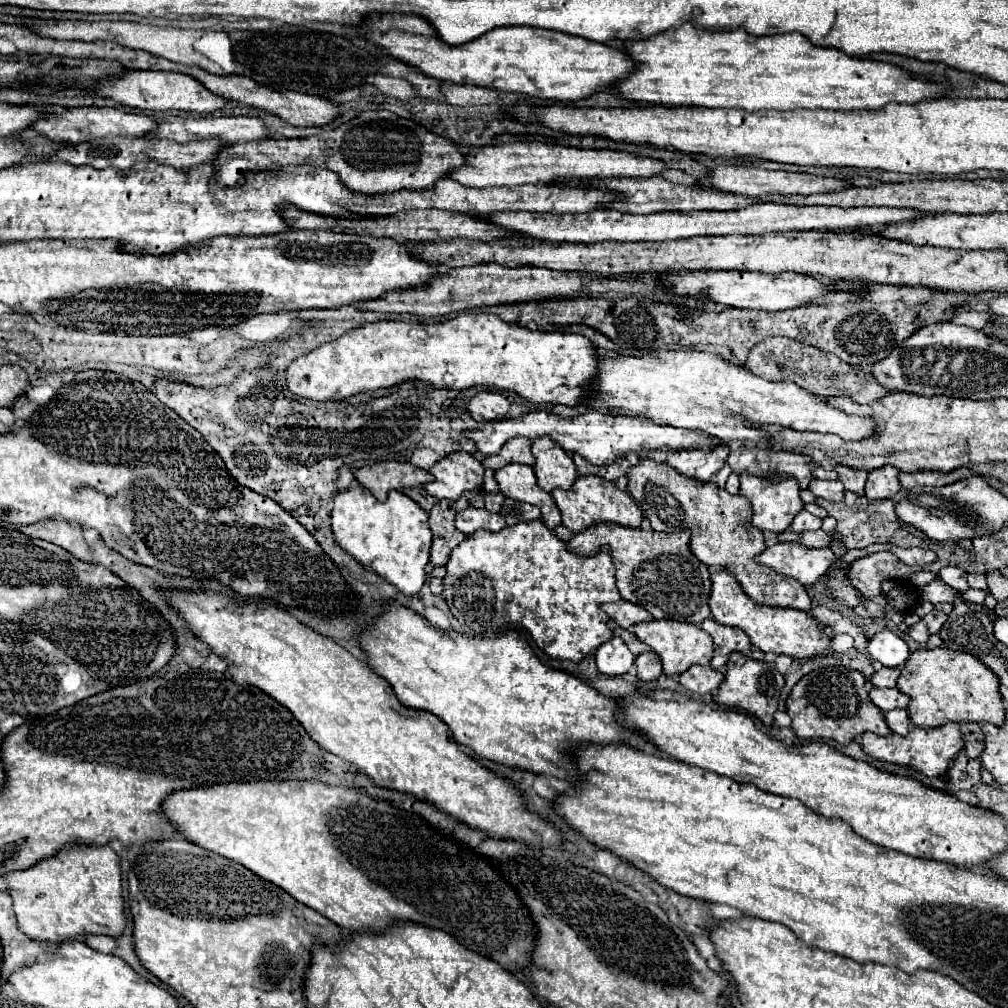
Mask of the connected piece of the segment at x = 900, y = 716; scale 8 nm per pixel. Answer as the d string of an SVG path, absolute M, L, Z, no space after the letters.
M890 710L884 714L888 726L892 732L906 736L906 732L910 732L910 718L906 710Z

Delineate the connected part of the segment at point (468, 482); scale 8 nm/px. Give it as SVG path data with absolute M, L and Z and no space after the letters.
M454 452L442 460L438 460L430 474L436 478L434 482L426 484L426 492L430 496L442 500L458 500L458 496L466 490L476 490L484 482L484 466L468 452Z

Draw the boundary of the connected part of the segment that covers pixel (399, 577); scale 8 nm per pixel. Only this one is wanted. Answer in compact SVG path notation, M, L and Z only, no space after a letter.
M358 486L334 496L330 528L336 546L356 558L362 566L386 578L404 594L416 594L426 582L426 564L430 560L432 532L428 514L406 494L394 490L386 502L378 502L370 490Z

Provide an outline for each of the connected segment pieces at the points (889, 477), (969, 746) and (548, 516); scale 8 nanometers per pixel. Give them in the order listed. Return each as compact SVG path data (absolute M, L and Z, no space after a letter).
M882 466L870 472L868 480L866 480L866 492L864 496L868 500L884 500L884 498L892 498L902 486L898 482L898 468L894 466Z
M960 724L962 736L964 736L964 752L968 758L978 758L984 748L982 730L978 724Z
M510 464L502 470L496 472L496 480L500 484L500 492L508 498L516 498L518 502L528 502L540 508L544 524L554 530L560 524L560 512L558 506L554 504L552 496L544 492L538 482L536 474L530 466L526 464Z

